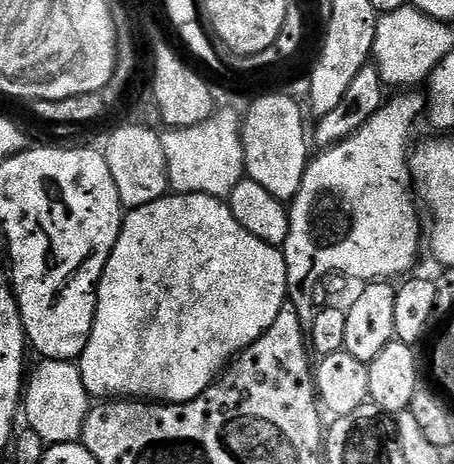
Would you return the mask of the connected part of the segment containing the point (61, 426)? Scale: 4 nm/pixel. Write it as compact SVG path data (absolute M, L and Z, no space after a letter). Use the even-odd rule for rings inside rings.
M42 359L40 363L23 390L24 423L43 438L46 446L78 443L91 407L91 397L87 386L83 386L81 369L71 360Z

